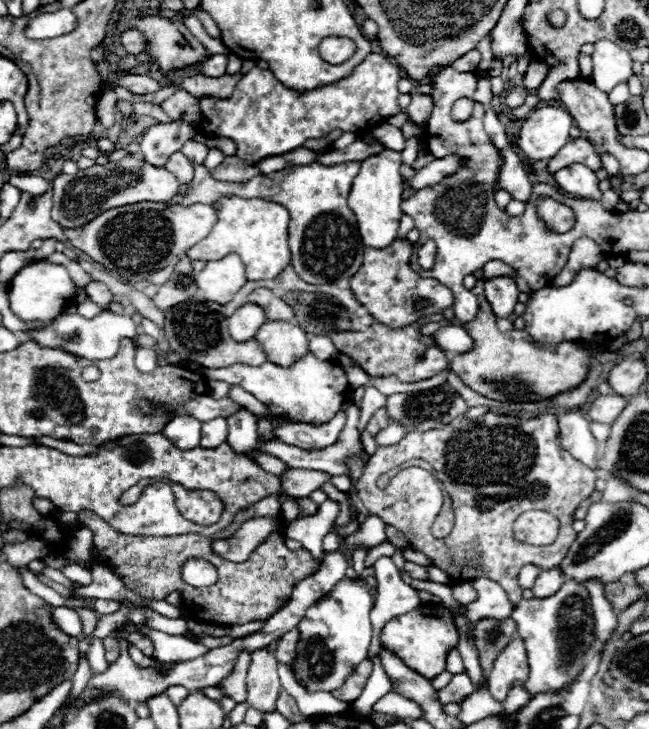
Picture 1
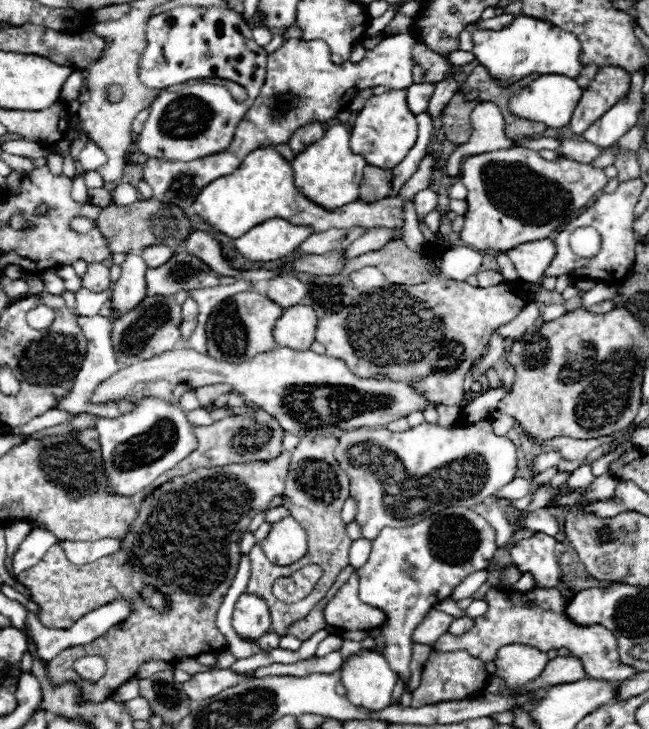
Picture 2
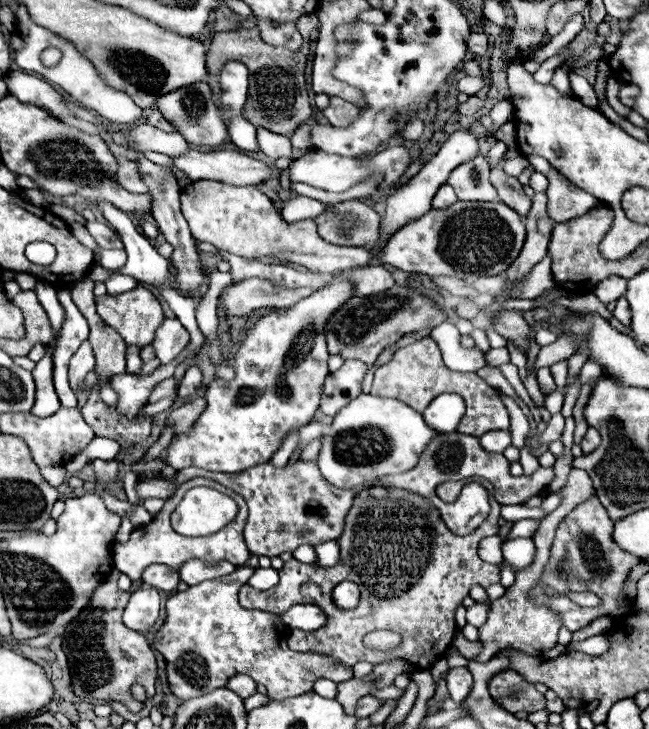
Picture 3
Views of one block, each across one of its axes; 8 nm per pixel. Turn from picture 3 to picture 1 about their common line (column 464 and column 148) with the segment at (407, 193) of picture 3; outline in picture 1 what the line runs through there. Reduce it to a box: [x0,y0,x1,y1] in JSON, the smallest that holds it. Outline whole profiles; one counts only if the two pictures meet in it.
[140,120,196,166]

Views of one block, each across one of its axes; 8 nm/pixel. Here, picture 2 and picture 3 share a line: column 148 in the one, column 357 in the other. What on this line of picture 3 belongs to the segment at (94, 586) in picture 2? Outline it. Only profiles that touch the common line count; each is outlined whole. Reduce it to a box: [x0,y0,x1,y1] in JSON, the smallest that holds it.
[240,486,500,670]

